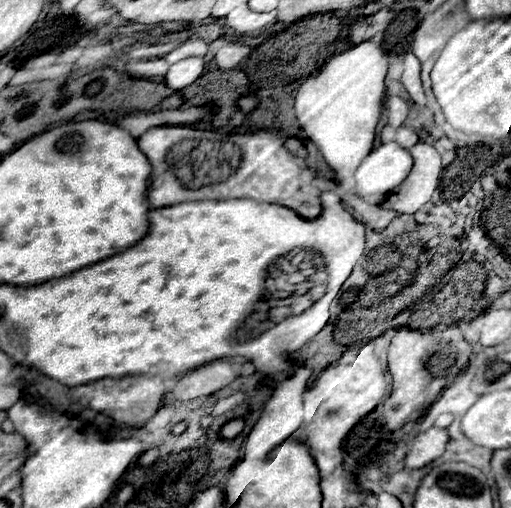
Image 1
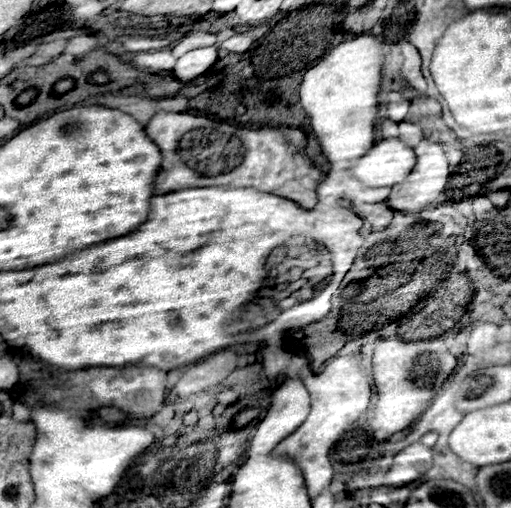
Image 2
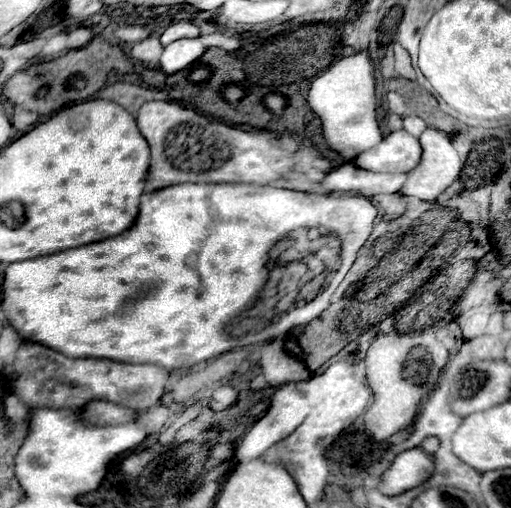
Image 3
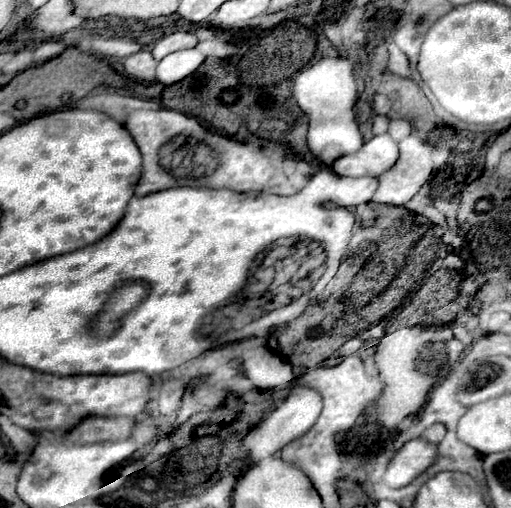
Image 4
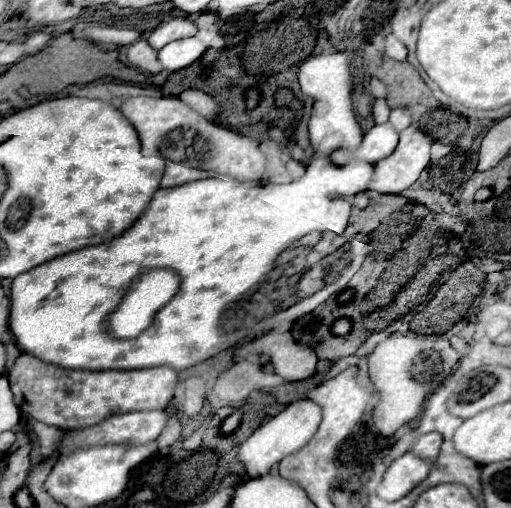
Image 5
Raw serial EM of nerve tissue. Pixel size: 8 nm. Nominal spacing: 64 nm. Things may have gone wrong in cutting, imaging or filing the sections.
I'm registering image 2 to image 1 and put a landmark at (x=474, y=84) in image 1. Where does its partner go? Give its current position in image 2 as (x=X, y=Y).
(x=478, y=80)

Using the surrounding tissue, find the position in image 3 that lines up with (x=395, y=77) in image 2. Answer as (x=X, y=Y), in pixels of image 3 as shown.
(x=393, y=78)

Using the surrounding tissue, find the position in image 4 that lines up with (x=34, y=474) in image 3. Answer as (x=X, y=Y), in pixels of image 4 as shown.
(x=35, y=491)

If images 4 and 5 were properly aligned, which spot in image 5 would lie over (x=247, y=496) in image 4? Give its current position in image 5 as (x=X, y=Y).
(x=247, y=506)

